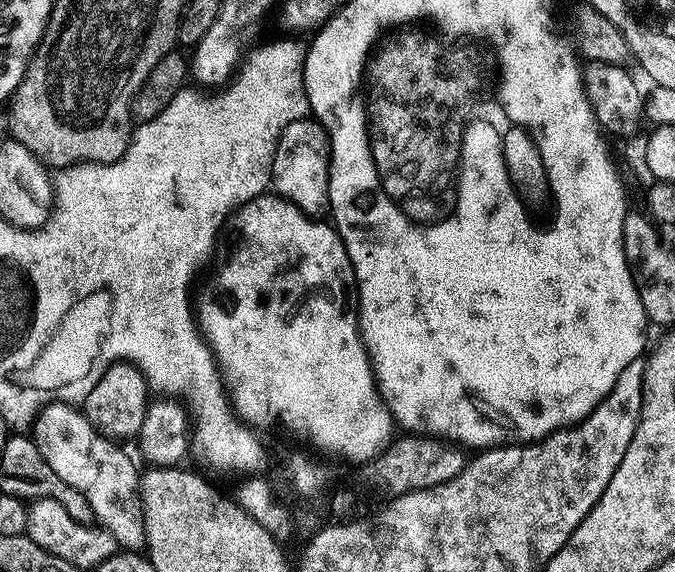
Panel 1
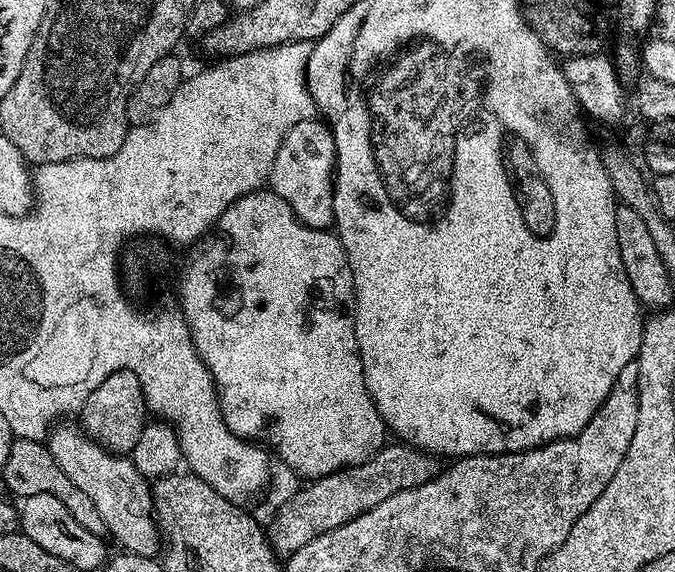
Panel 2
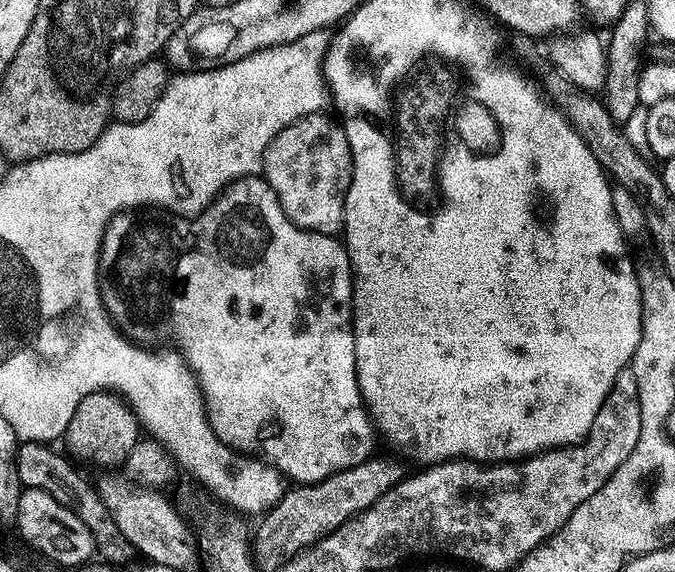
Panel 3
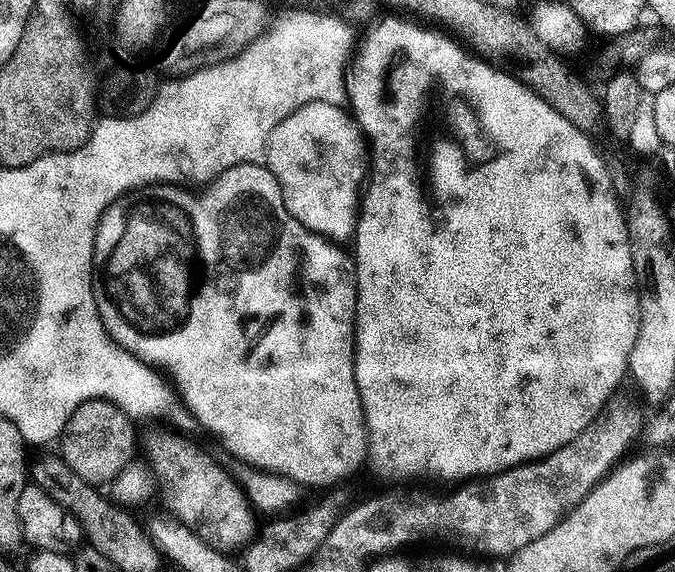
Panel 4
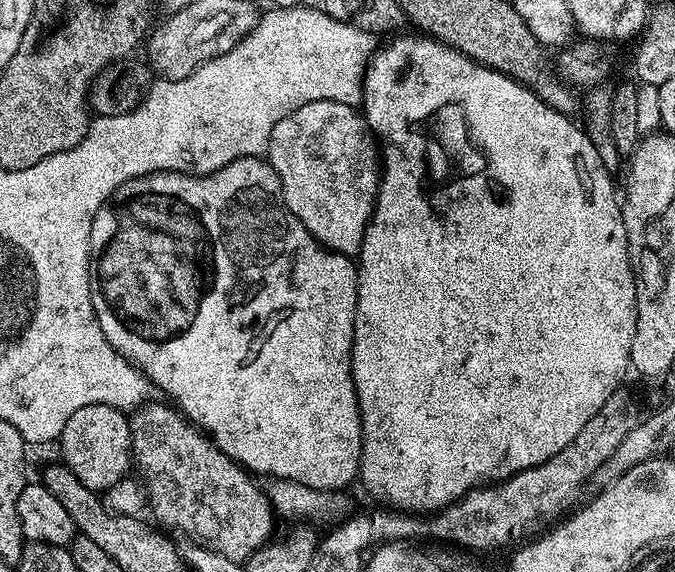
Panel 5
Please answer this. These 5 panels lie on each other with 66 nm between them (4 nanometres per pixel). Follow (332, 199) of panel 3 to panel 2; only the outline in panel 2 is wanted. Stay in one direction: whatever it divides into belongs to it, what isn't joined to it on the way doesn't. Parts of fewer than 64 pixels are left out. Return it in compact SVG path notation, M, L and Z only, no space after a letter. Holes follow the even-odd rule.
M309 118L295 124L278 146L278 154L272 163L270 188L287 202L292 213L306 227L327 229L334 220L332 190L335 170L336 147L331 127L323 119Z

